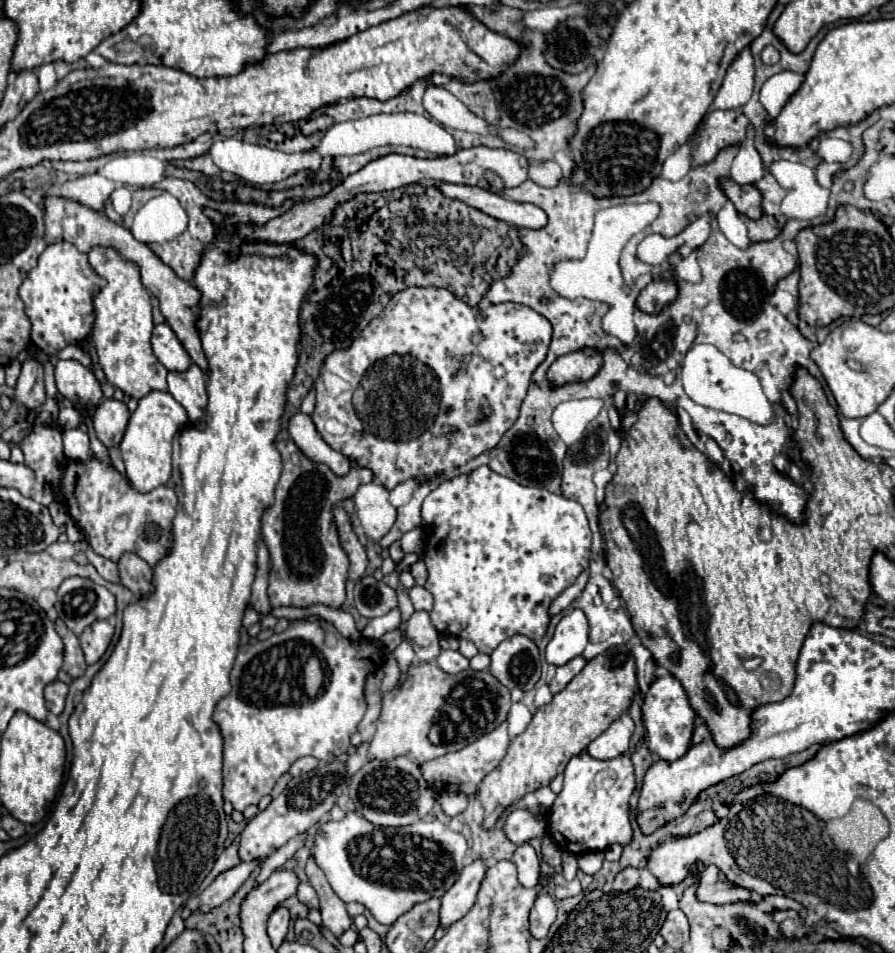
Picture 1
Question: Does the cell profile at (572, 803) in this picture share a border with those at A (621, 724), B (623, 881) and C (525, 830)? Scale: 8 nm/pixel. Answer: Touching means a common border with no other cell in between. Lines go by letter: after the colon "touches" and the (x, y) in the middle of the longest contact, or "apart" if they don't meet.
A: touches (604, 759)
B: apart
C: touches (546, 825)

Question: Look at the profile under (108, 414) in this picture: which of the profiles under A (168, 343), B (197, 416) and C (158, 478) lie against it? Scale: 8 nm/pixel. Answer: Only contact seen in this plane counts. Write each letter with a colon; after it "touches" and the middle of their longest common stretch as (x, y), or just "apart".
A: apart
B: apart
C: touches (125, 430)

